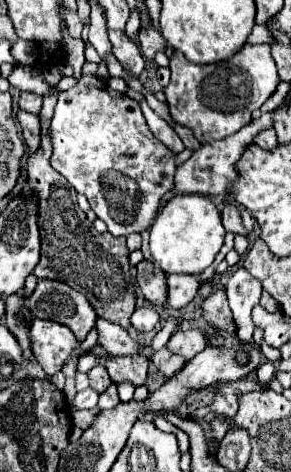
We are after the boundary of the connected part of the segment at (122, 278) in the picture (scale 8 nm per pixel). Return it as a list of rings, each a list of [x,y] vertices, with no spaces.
[[[55,85],[49,87],[49,95],[43,95],[43,107],[39,111],[41,119],[41,147],[29,155],[27,159],[27,173],[29,173],[29,187],[35,189],[39,197],[39,229],[41,229],[41,259],[35,267],[35,275],[39,279],[59,279],[75,287],[77,291],[83,291],[83,295],[89,299],[93,309],[99,317],[107,321],[115,321],[121,327],[125,327],[131,337],[137,339],[141,345],[149,345],[161,324],[158,323],[152,331],[139,332],[131,325],[131,313],[135,311],[135,287],[131,283],[131,271],[129,271],[129,249],[125,245],[125,237],[115,237],[109,231],[97,233],[93,223],[87,219],[87,215],[77,205],[77,193],[75,189],[59,175],[51,163],[51,141],[49,141],[49,121],[53,115],[53,107],[57,103],[59,89]]]

